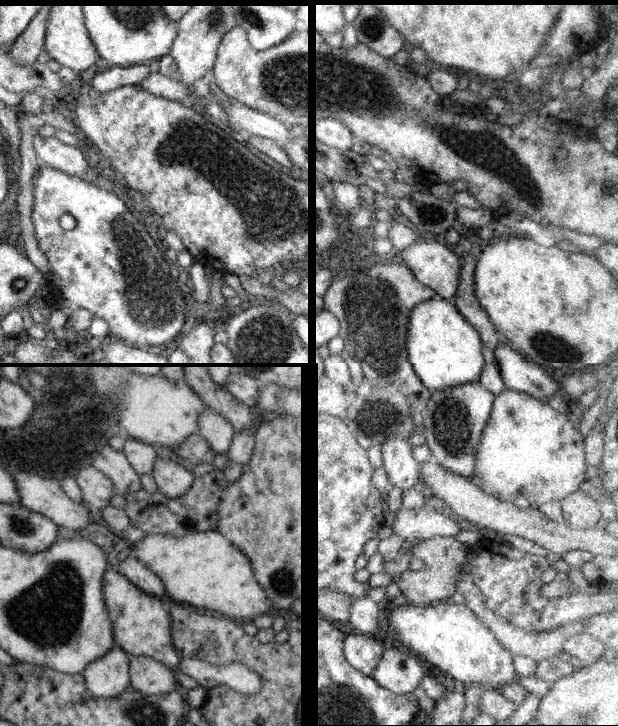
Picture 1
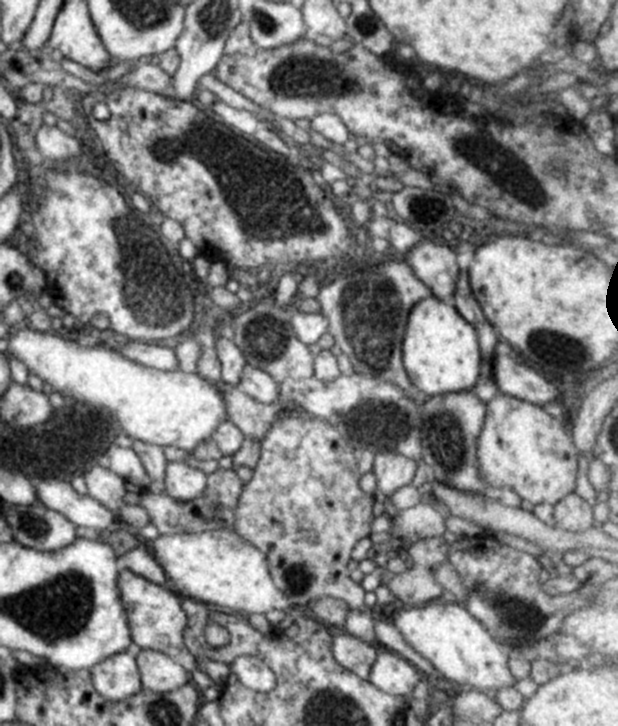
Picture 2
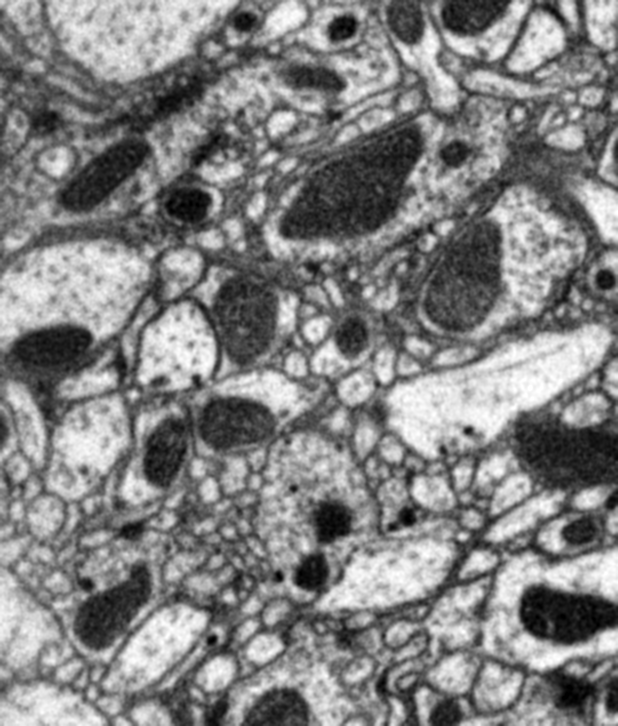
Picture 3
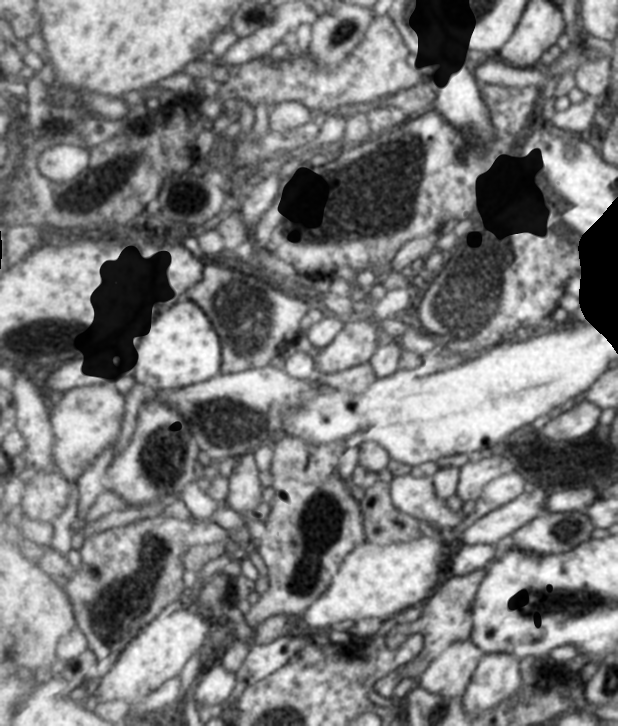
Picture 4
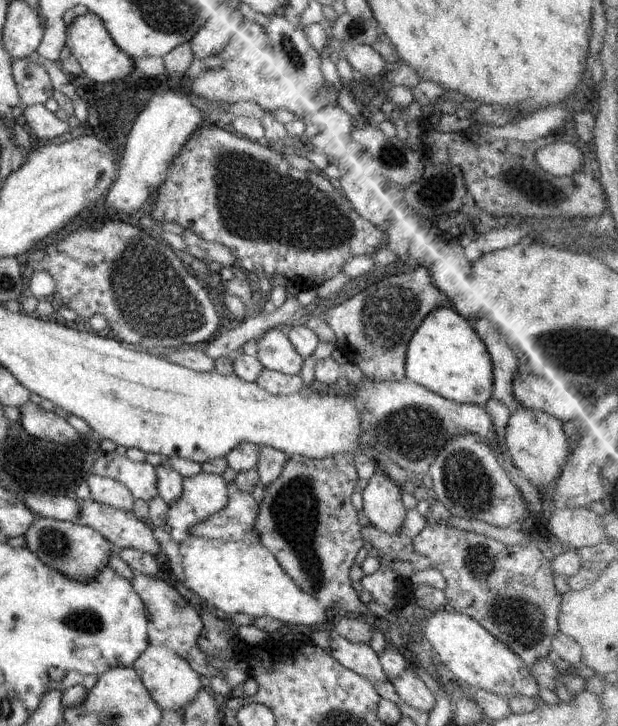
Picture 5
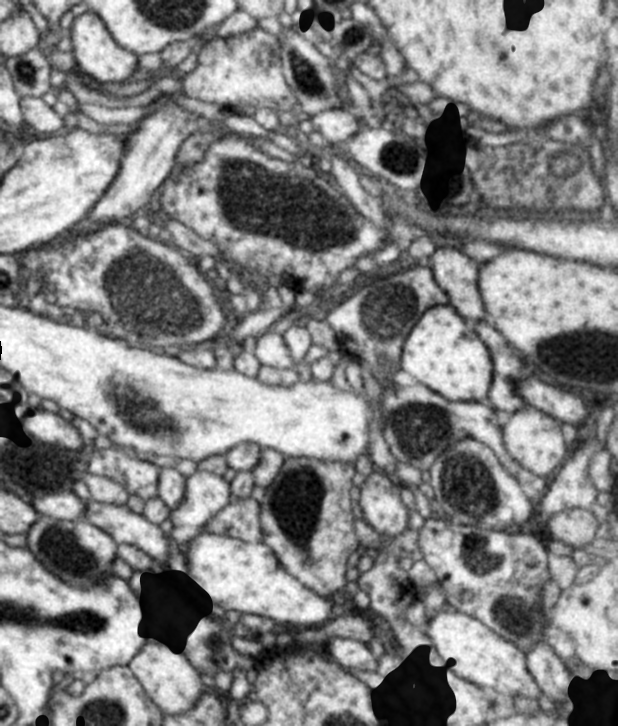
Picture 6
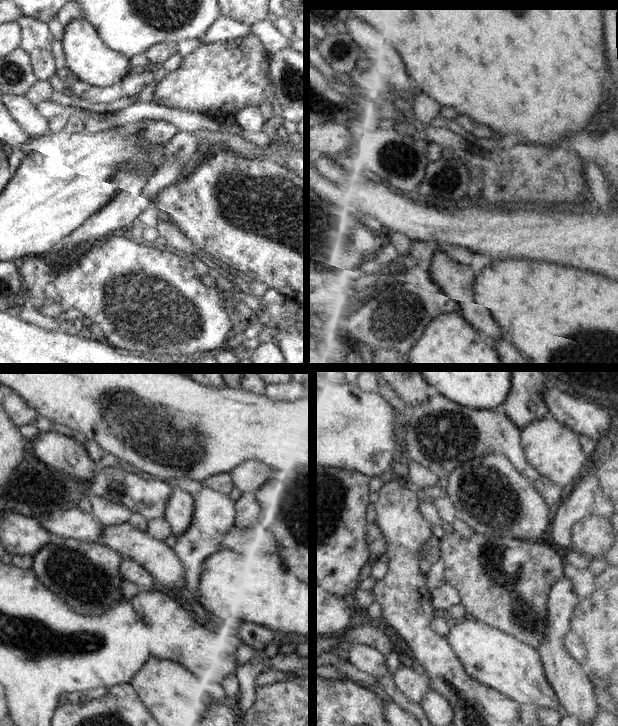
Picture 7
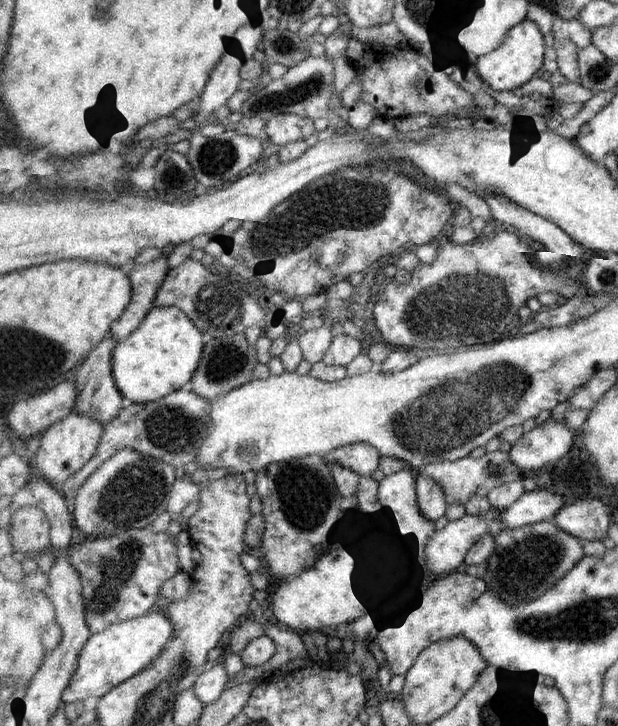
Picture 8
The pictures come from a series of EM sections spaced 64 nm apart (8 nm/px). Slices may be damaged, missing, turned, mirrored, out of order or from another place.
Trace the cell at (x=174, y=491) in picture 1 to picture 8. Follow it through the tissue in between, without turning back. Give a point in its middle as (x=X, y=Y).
(x=396, y=493)

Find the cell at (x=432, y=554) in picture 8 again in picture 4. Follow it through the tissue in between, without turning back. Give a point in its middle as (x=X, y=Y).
(x=502, y=522)

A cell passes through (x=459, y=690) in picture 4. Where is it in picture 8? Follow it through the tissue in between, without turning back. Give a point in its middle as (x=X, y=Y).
(x=444, y=671)

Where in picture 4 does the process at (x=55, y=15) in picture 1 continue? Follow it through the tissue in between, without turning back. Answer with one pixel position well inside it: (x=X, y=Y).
(x=541, y=23)

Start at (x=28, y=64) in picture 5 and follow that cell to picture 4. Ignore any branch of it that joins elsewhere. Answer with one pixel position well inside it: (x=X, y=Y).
(x=593, y=77)

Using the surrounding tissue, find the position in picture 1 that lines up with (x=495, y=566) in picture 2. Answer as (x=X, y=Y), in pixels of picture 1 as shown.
(x=504, y=565)

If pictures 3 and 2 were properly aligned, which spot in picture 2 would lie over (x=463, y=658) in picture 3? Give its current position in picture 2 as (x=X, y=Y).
(x=151, y=656)

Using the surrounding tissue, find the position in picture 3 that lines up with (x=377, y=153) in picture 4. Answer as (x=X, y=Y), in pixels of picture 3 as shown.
(x=364, y=153)

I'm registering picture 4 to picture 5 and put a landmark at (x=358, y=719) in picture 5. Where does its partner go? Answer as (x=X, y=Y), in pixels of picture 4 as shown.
(x=262, y=722)

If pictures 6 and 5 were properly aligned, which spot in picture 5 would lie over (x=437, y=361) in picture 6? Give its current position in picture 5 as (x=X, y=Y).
(x=440, y=364)

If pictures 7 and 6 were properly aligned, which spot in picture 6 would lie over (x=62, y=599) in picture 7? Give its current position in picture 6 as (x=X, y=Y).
(x=58, y=582)

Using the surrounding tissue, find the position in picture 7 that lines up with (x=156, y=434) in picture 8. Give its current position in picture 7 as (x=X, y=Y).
(x=469, y=443)

